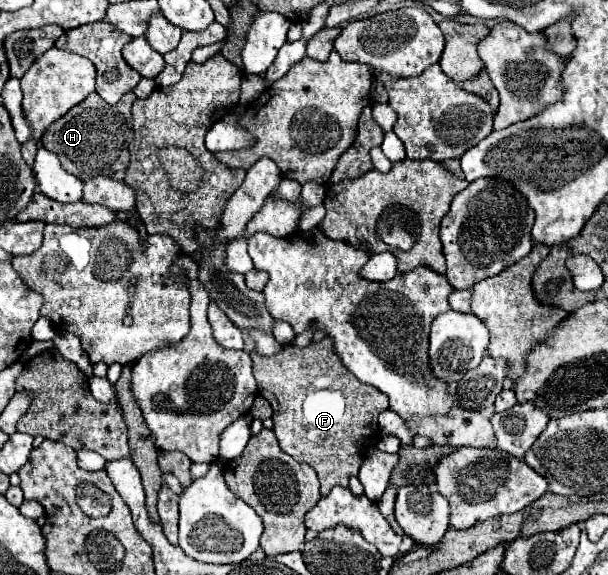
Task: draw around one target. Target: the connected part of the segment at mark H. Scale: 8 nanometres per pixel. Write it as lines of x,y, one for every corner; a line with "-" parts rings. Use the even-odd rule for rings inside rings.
92,93
46,129
42,135
44,149
56,153
62,169
76,175
80,181
88,181
96,175
112,177
124,171
128,167
128,145
134,135
130,115
134,99
134,93
126,93
116,105
108,105
98,93

